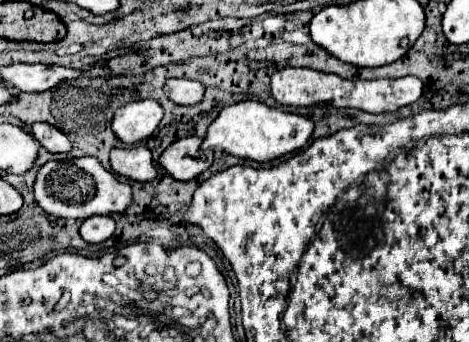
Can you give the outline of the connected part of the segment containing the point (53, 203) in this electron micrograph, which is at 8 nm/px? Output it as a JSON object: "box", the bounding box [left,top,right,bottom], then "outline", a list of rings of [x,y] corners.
{"box":[35,157,133,219],"outline":[[[97,157],[49,161],[41,167],[35,181],[35,199],[39,207],[63,219],[87,219],[91,215],[111,215],[123,213],[133,203],[133,189],[121,183],[113,173],[109,173]]]}

